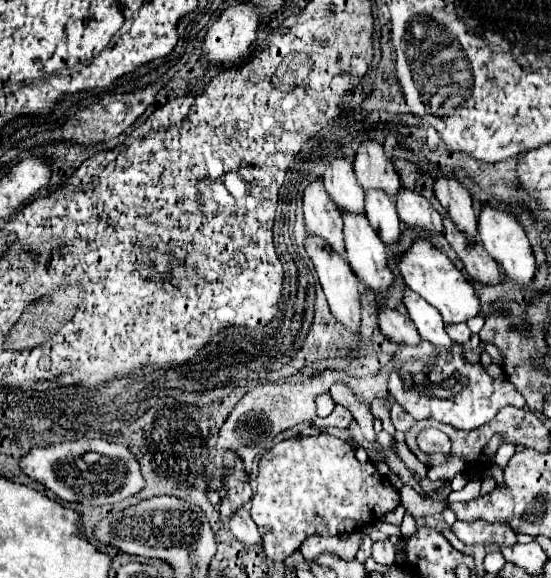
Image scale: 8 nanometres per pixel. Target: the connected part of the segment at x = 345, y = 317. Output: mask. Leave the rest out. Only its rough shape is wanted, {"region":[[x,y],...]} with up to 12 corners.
{"region":[[318,236],[306,238],[332,316],[360,334],[360,282]]}

